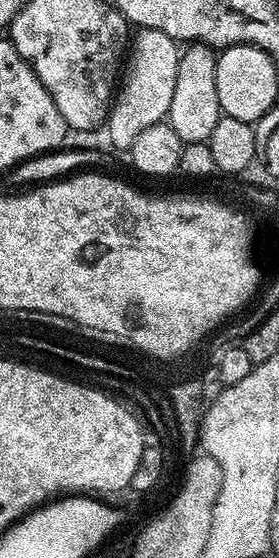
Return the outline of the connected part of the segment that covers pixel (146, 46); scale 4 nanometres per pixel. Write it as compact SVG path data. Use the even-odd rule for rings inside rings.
M137 28L131 36L131 47L127 52L127 72L129 77L120 81L115 92L115 99L109 110L107 129L109 128L109 140L117 148L132 149L133 143L147 126L155 126L162 123L168 117L171 110L171 98L175 98L175 78L179 74L179 62L182 49L178 41L171 39L163 30L151 30L150 28Z

